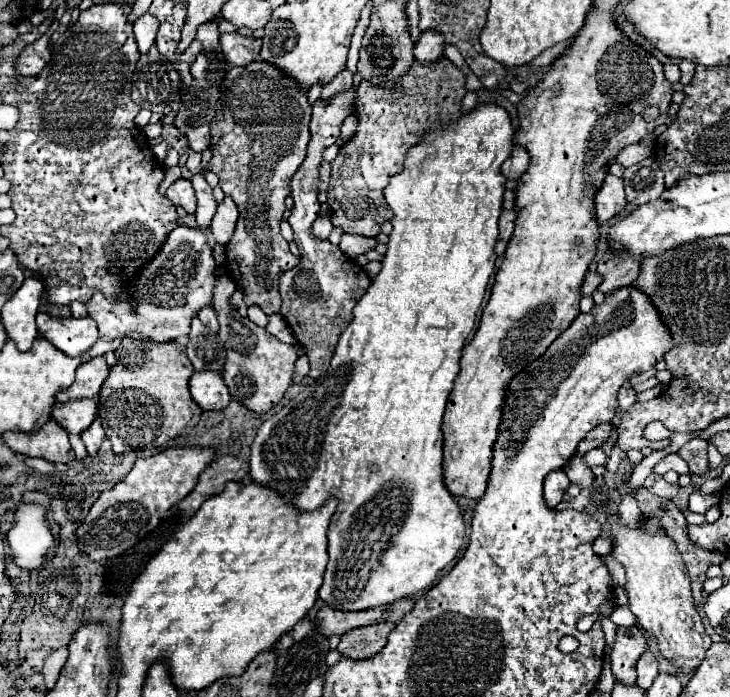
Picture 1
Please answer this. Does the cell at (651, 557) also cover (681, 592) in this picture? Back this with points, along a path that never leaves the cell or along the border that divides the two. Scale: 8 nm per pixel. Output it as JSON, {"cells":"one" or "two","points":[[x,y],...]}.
{"cells":"one","points":[[674,584]]}

